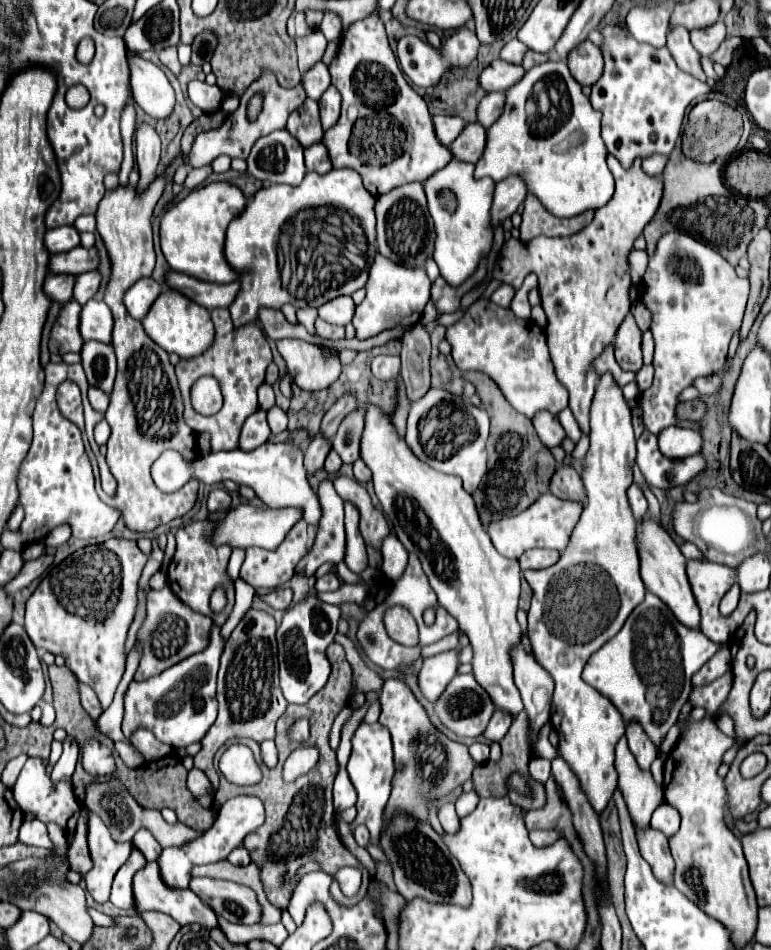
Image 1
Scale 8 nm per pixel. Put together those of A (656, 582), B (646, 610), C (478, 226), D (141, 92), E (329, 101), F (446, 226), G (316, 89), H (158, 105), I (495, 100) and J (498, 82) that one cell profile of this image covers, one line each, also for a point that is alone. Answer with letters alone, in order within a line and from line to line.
A
B
C F
D H
E
G
I
J

